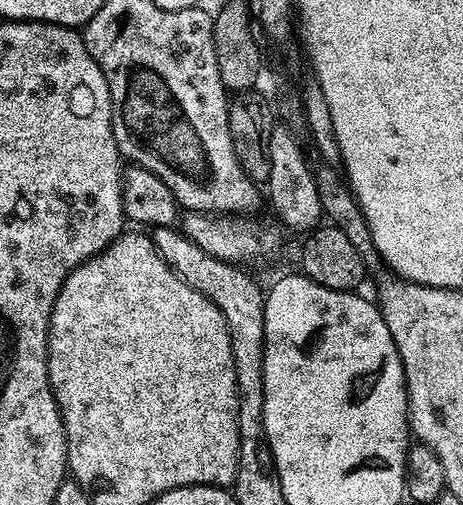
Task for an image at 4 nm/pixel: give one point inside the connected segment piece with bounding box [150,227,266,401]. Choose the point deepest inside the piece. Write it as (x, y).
(239, 300)

